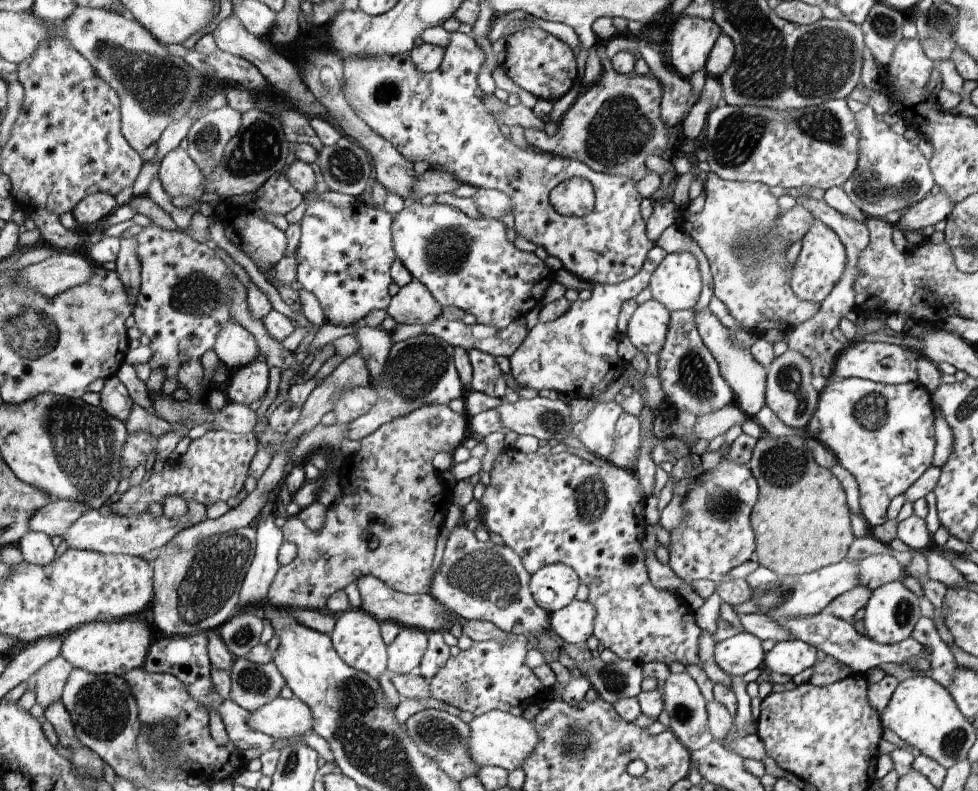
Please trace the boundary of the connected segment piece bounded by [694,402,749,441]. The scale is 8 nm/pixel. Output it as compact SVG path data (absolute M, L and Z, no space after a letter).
M733 402L731 405L712 412L712 414L697 418L694 433L699 439L704 438L704 440L711 441L716 436L726 434L730 428L742 426L748 417L749 415L739 408L736 402Z

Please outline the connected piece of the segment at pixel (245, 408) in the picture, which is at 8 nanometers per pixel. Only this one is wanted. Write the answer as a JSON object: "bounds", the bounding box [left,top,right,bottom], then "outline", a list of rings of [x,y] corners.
{"bounds":[212,400,256,434],"outline":[[[228,400],[212,420],[215,429],[248,434],[253,432],[256,426],[256,412],[251,410],[248,404],[238,404]]]}

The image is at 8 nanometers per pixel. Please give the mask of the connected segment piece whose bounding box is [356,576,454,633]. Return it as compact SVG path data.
M361 576L356 580L356 586L358 586L360 593L360 608L364 608L364 612L370 612L370 616L376 616L378 620L396 622L401 627L420 628L427 633L430 631L449 631L454 626L454 622L452 623L450 618L445 619L443 616L444 611L449 616L451 615L450 612L440 602L436 602L430 594L410 595L401 593L373 576Z

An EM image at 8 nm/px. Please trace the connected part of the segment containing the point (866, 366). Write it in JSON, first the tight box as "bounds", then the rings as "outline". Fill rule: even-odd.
{"bounds":[833,342,918,385],"outline":[[[854,342],[842,352],[842,356],[833,364],[833,378],[846,380],[850,377],[868,379],[876,383],[897,385],[918,381],[918,358],[910,348],[884,342]]]}

